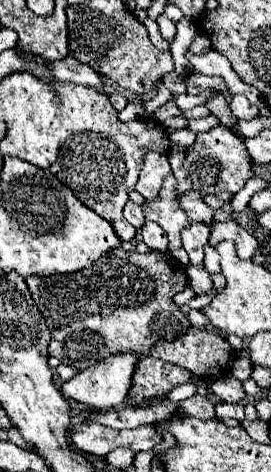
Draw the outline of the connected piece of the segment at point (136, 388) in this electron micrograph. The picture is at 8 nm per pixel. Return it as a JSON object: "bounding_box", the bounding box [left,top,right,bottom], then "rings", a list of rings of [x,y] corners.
{"bounding_box":[128,355,192,405],"rings":[[[146,355],[138,359],[136,373],[132,375],[128,399],[134,405],[144,405],[146,401],[152,401],[156,397],[166,399],[174,387],[184,385],[190,379],[192,379],[192,373],[188,369],[182,369],[178,365]]]}

